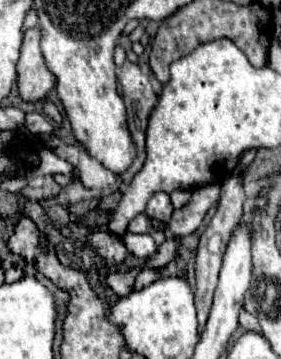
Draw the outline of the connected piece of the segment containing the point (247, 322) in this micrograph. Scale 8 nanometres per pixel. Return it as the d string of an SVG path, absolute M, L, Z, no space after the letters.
M245 309L239 313L239 323L241 323L241 327L243 327L243 329L247 329L247 331L259 331L259 333L261 333L261 327L259 327L259 323L257 323L255 315L247 313Z

